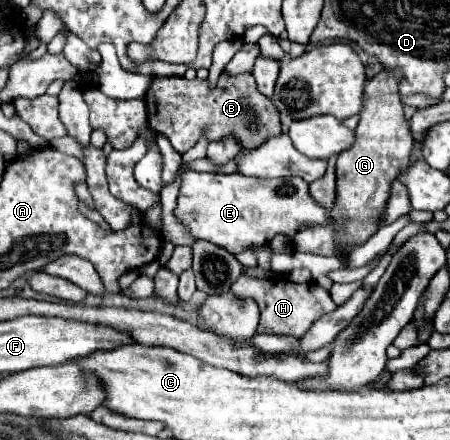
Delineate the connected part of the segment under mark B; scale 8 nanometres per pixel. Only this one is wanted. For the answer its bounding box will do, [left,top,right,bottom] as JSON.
[145,74,281,154]

